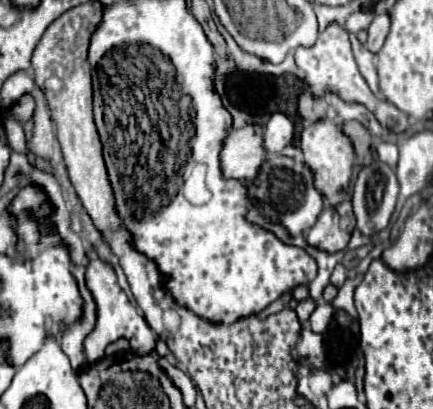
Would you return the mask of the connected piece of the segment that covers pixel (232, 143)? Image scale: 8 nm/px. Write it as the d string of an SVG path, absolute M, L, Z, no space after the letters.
M243 127L231 129L221 147L221 171L225 179L253 179L265 157L263 129Z

